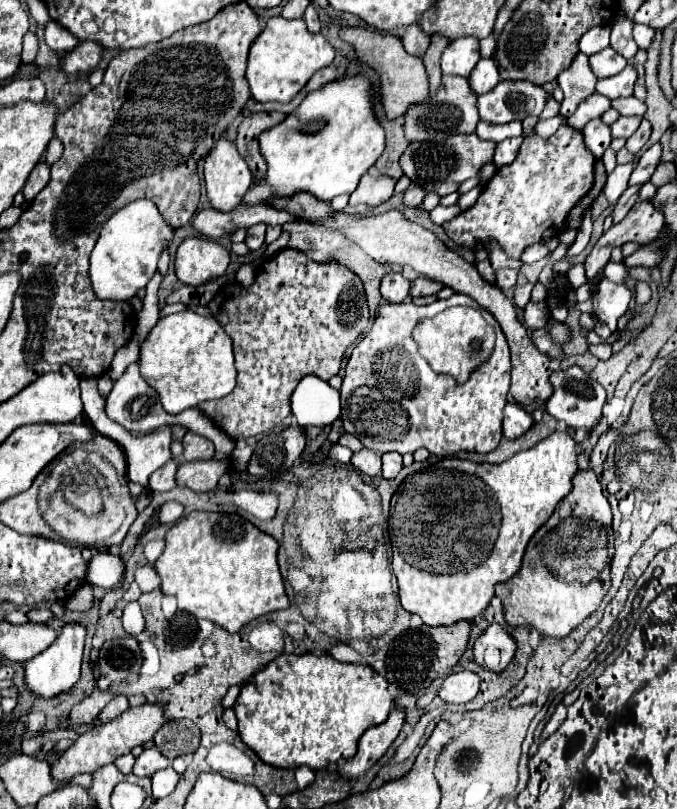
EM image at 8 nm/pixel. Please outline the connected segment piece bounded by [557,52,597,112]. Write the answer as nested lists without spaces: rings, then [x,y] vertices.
[[[579,52],[573,58],[573,64],[565,72],[561,72],[561,76],[557,76],[557,82],[565,94],[561,102],[561,112],[575,112],[577,104],[595,92],[597,76],[593,76],[587,56]]]

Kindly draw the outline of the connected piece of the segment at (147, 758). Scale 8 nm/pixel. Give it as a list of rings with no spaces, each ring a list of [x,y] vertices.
[[[151,746],[151,748],[145,748],[141,752],[141,756],[137,756],[137,762],[133,766],[133,774],[139,778],[153,776],[157,770],[161,770],[165,766],[169,766],[169,760],[155,746]]]

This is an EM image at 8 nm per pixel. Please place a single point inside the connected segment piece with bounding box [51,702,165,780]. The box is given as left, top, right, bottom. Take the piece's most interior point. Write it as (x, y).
(103, 743)

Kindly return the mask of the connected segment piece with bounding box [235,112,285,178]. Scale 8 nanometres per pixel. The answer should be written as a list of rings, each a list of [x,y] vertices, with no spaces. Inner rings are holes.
[[[255,112],[255,114],[247,114],[239,124],[235,144],[255,178],[259,178],[261,172],[265,170],[265,160],[261,158],[259,152],[259,134],[283,120],[285,120],[283,112]]]

